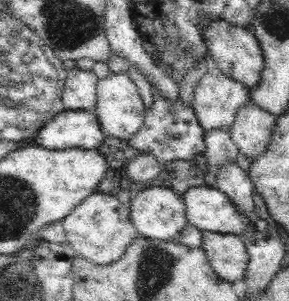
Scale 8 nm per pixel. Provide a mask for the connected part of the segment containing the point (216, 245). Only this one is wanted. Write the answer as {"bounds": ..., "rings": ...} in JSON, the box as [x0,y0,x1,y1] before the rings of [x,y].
{"bounds":[202,231,249,284],"rings":[[[202,231],[202,249],[216,276],[230,284],[245,277],[249,255],[237,235]]]}

